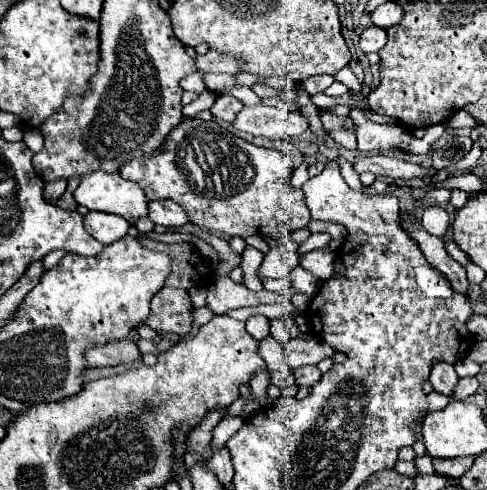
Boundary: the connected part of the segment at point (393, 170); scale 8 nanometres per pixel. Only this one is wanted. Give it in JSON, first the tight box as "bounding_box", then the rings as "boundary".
{"bounding_box":[354,156,426,180],"boundary":[[[364,156],[358,158],[354,164],[354,170],[360,172],[372,172],[376,176],[386,176],[392,180],[412,180],[412,178],[426,178],[426,168],[416,166],[404,160],[396,160],[390,156]]]}

